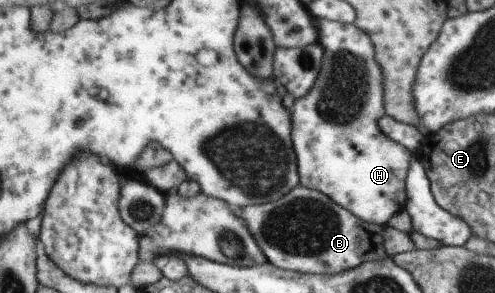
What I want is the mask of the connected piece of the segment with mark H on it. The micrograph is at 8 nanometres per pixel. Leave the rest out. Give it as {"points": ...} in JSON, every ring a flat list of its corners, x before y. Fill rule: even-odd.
{"points":[[317,20,319,32,319,44,323,47,325,55,323,55,322,65,319,68,317,79,311,91,301,98,295,98,291,107,291,115,295,115,295,131,291,131,291,135,295,135,295,155,299,155,299,184,306,188,321,192,323,195,334,200,343,209,350,211,354,216,358,216,360,220,370,224,377,224,380,227,385,226,386,221,396,213,402,211,406,205,406,174,409,173,409,167,413,162,415,154,404,148,402,144,390,140,384,135,378,126,378,119,384,115,383,107,383,88,382,88,382,68,374,59,374,46,370,35,366,31,357,27,354,22,350,24,342,24,331,20]]}

